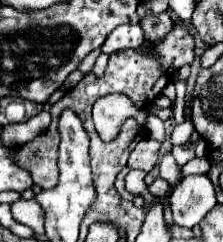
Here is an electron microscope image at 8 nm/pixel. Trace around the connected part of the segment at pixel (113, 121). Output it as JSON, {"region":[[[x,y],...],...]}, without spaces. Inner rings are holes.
{"region":[[[112,95],[98,99],[92,108],[94,127],[104,142],[110,142],[118,137],[120,127],[128,117],[138,119],[140,125],[146,123],[146,111],[136,109],[126,95]]]}

